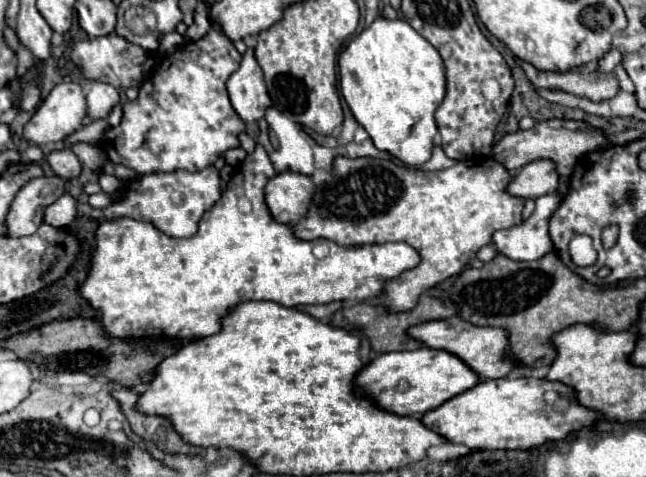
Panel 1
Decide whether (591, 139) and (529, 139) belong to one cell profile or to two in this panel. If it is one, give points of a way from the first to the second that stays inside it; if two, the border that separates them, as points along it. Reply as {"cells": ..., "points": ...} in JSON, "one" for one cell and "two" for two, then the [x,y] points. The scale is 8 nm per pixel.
{"cells":"one","points":[[559,132]]}

